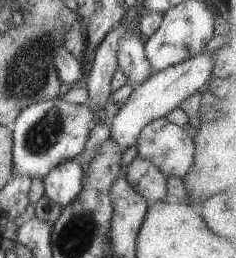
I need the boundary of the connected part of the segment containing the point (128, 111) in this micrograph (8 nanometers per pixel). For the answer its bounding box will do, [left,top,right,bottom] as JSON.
[110,49,214,154]

